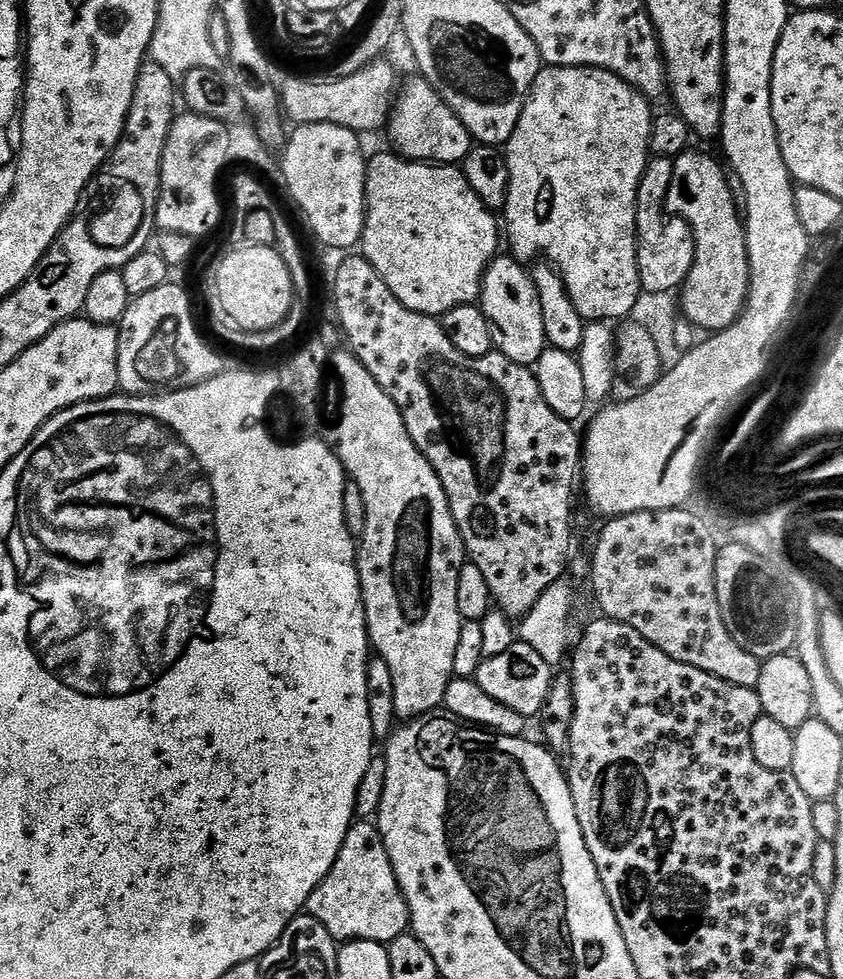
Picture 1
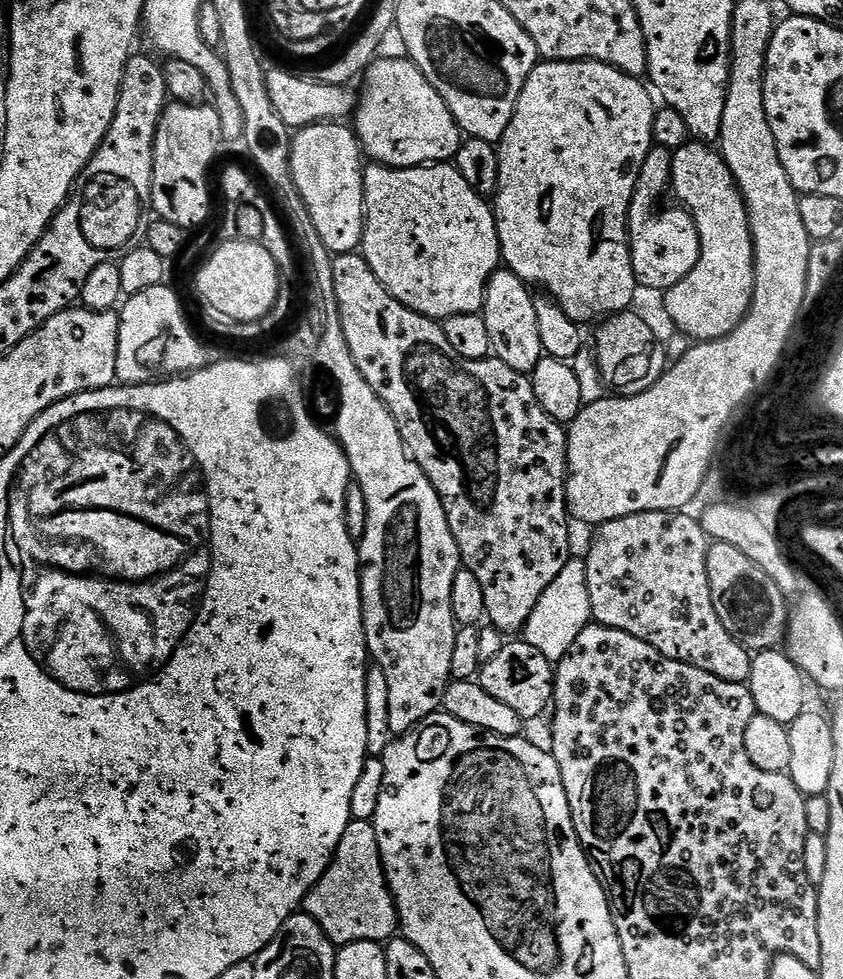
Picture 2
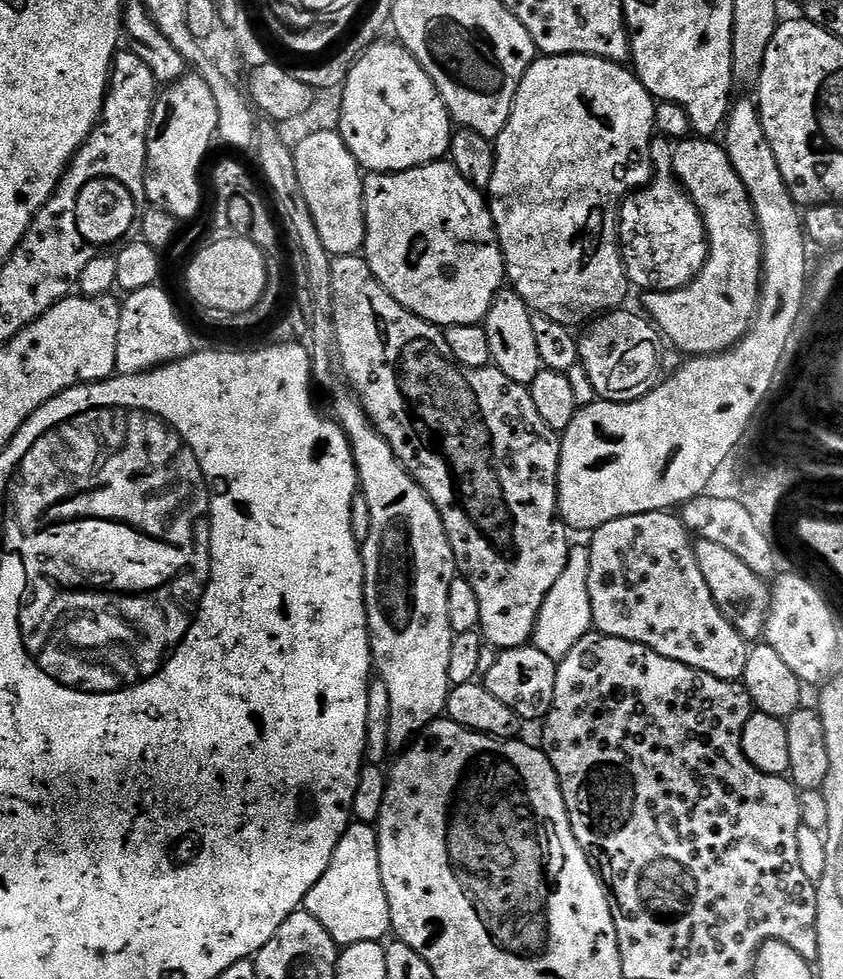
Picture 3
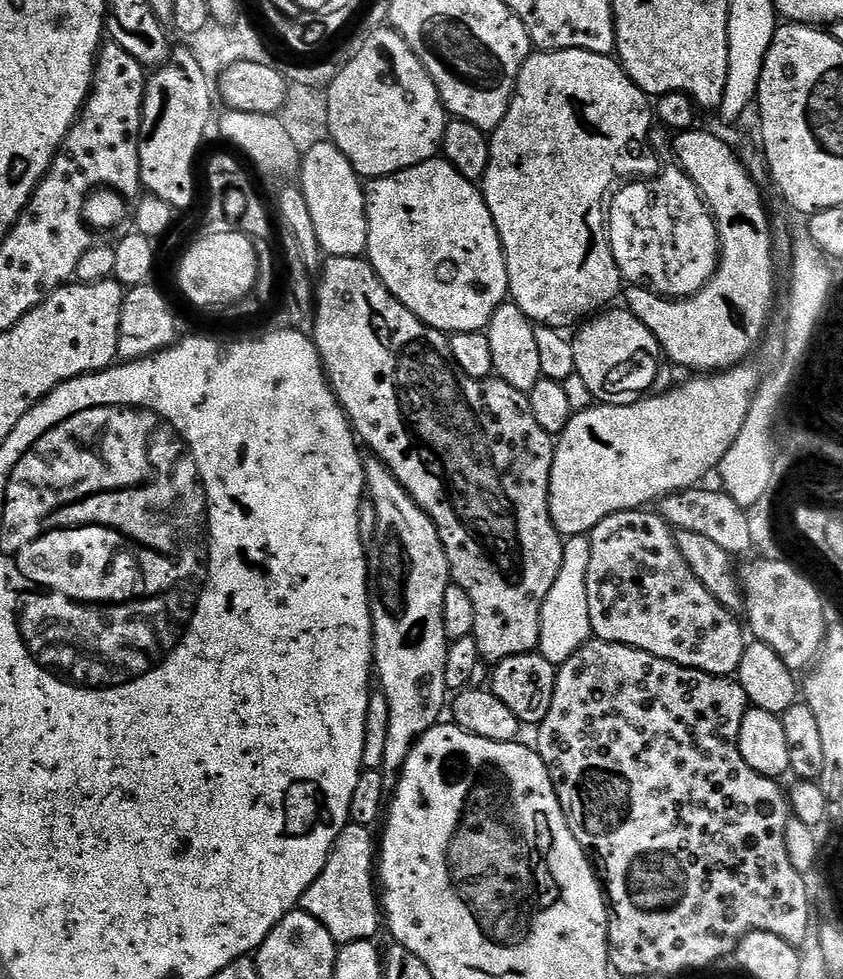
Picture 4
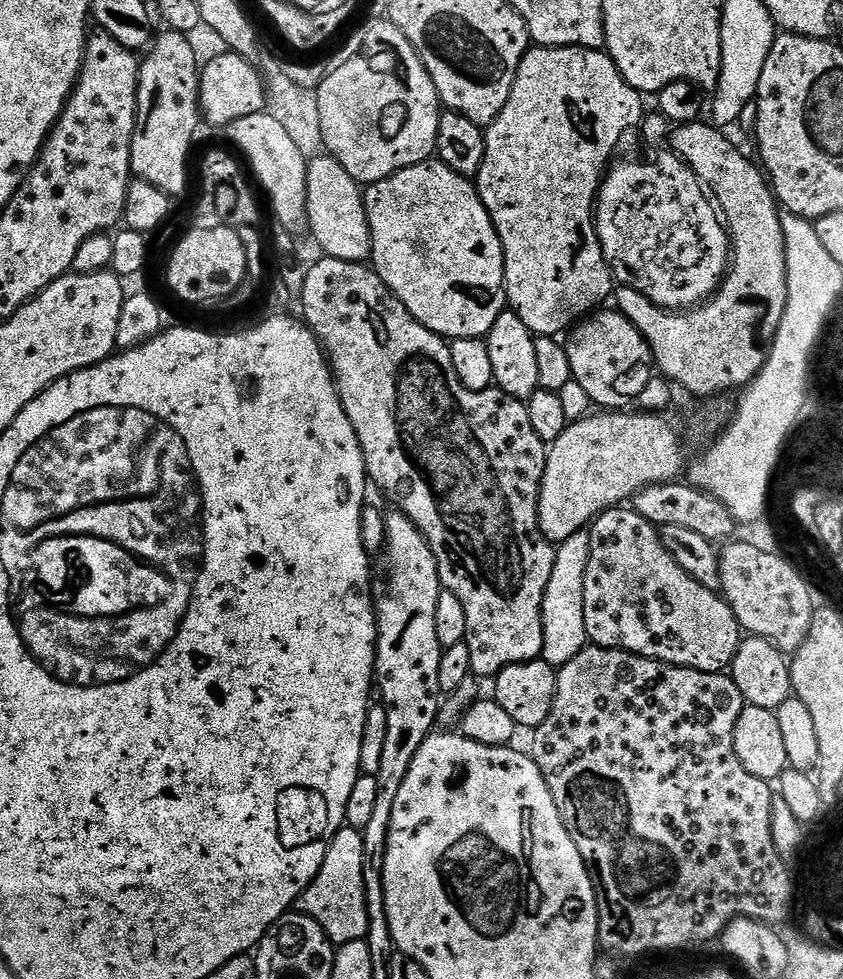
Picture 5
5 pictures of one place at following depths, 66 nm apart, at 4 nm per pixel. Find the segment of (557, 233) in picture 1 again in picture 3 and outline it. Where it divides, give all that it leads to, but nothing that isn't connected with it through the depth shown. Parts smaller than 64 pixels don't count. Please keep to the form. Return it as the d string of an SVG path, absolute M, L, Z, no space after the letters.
M545 56L532 61L514 98L510 118L494 142L496 161L494 178L486 190L490 197L488 209L492 211L492 221L496 227L496 237L500 240L500 249L504 255L504 271L511 291L517 292L537 316L545 316L559 324L577 326L587 325L605 313L619 309L630 293L628 275L624 269L624 255L620 253L620 229L618 227L618 209L629 194L645 185L651 184L653 170L651 164L651 142L656 132L657 101L642 86L631 67L614 60L603 60L597 56Z

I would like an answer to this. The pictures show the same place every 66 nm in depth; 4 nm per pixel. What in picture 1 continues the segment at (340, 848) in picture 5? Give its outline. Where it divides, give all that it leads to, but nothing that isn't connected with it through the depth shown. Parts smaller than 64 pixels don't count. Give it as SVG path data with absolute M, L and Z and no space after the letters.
M356 822L348 829L334 866L330 866L326 878L322 878L322 882L310 894L306 912L307 915L318 918L318 922L322 922L326 930L330 930L330 934L337 942L365 940L387 946L390 942L394 942L394 938L403 936L409 931L408 903L398 886L394 866L390 866L390 854L386 854L382 834L375 823Z

